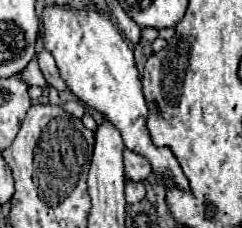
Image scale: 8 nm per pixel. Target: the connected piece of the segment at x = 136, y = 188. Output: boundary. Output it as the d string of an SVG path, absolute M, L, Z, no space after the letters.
M126 181L126 203L132 205L132 203L138 203L142 197L144 197L144 185L142 183L136 183L136 181Z

